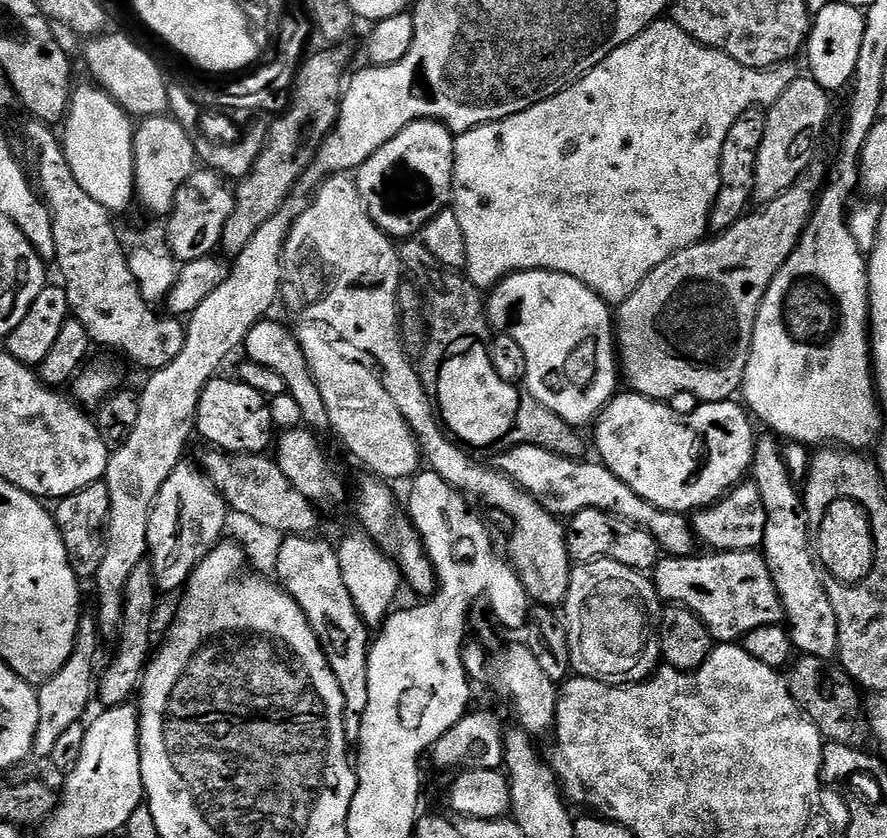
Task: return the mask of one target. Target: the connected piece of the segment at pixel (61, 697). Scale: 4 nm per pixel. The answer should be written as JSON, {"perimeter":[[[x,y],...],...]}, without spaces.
{"perimeter":[[[84,614],[80,617],[80,629],[76,635],[74,642],[74,650],[70,654],[70,658],[66,662],[66,666],[62,666],[62,670],[58,670],[58,674],[54,674],[52,678],[39,685],[36,697],[38,698],[38,730],[36,731],[36,747],[35,755],[44,758],[51,757],[54,745],[58,743],[58,737],[66,731],[70,726],[81,723],[85,718],[84,711],[88,708],[88,703],[94,700],[94,685],[98,680],[98,664],[96,668],[96,640],[98,641],[98,625],[95,615]]]}

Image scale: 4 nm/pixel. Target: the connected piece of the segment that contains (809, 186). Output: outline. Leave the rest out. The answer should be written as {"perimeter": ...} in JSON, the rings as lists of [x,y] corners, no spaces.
{"perimeter":[[[813,158],[790,190],[767,201],[757,212],[749,211],[741,220],[734,222],[734,226],[713,235],[713,240],[705,238],[666,258],[666,262],[655,268],[642,286],[626,298],[626,302],[618,305],[614,312],[618,372],[631,391],[661,402],[689,392],[697,396],[697,401],[706,404],[733,399],[741,391],[762,298],[770,282],[774,282],[774,274],[782,270],[786,258],[790,258],[796,249],[796,243],[800,241],[800,235],[816,208],[818,193],[825,187],[829,170],[827,163]]]}

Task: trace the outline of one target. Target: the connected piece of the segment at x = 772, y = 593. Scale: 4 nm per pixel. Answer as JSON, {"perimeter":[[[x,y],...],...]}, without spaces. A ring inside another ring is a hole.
{"perimeter":[[[759,551],[751,552],[717,552],[700,556],[670,556],[665,555],[657,560],[656,567],[651,569],[650,579],[656,585],[656,594],[661,601],[668,604],[680,604],[690,609],[710,630],[713,641],[721,644],[731,644],[743,641],[744,635],[758,626],[767,624],[780,624],[784,620],[784,607],[778,598],[778,590],[772,581],[763,555]]]}

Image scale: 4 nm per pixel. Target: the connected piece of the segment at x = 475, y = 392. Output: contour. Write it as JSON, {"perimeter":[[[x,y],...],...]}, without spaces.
{"perimeter":[[[471,343],[466,352],[449,355],[440,368],[434,389],[438,414],[447,431],[463,445],[476,448],[507,439],[516,424],[521,393],[510,384],[502,384],[489,352],[480,344],[483,343]]]}

